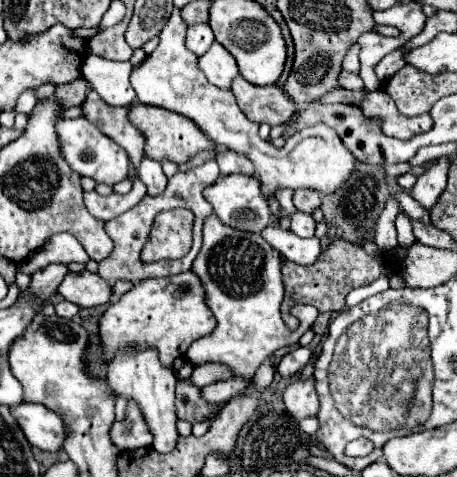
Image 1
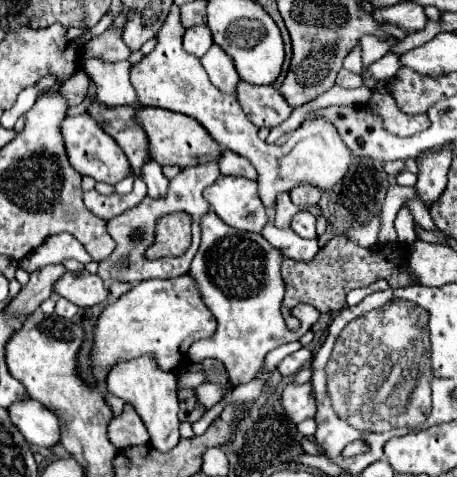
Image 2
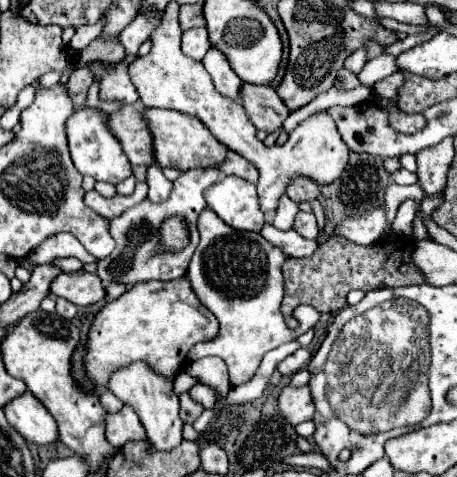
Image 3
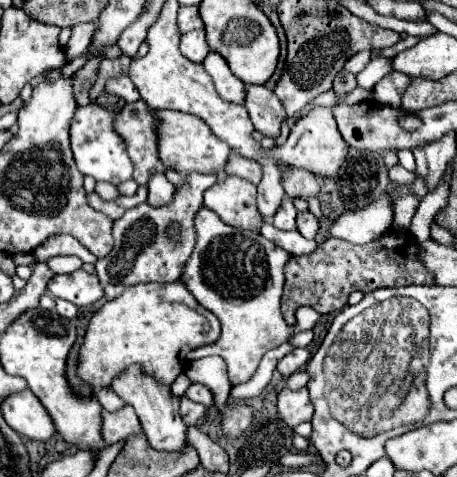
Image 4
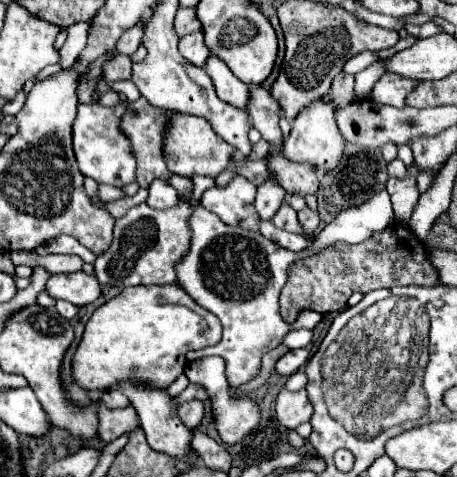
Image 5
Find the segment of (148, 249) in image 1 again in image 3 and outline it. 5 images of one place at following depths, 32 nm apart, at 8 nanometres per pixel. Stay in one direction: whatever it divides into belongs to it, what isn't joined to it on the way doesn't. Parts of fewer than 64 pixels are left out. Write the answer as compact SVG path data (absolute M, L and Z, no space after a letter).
M170 216L160 226L160 244L166 252L178 252L188 244L188 226L180 216Z

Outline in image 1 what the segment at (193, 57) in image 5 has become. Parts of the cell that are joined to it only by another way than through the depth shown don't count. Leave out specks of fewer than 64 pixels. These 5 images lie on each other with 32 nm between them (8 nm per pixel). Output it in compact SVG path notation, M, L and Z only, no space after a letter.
M192 24L188 26L188 38L186 38L186 44L188 48L196 54L196 56L202 56L214 42L214 32L208 24Z

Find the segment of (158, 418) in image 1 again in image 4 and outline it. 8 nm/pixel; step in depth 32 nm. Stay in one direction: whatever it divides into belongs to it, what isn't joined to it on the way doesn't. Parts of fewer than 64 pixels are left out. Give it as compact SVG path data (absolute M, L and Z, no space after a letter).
M134 364L134 366L126 368L122 374L118 374L112 380L110 388L126 404L130 404L136 410L136 414L140 418L140 424L144 428L144 434L146 434L148 442L152 444L152 448L166 450L166 452L176 452L186 444L186 436L184 436L186 424L182 422L182 418L178 414L178 402L180 400L176 396L172 396L168 384L160 384L154 376L146 374L138 364Z

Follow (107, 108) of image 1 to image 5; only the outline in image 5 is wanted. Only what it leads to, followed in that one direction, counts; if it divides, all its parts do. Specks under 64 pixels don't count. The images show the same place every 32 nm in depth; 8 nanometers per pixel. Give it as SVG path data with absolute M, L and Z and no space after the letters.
M140 98L132 104L128 104L122 120L120 120L120 130L126 134L126 138L130 140L132 144L132 154L136 158L136 182L144 188L148 188L148 184L156 178L156 176L164 176L168 178L168 168L164 164L164 158L162 158L162 128L166 124L166 118L164 118L164 112L166 110L160 110L160 108L152 108L148 104L148 100Z

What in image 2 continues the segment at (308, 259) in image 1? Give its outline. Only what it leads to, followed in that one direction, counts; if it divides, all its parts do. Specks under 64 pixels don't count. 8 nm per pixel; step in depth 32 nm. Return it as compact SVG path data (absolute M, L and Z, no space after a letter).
M266 224L262 236L274 248L278 248L286 258L292 258L296 262L310 262L310 260L314 260L314 256L320 250L316 238L306 240L306 238L296 236L296 232L292 232L290 228L284 230L284 228L276 228L274 224Z

